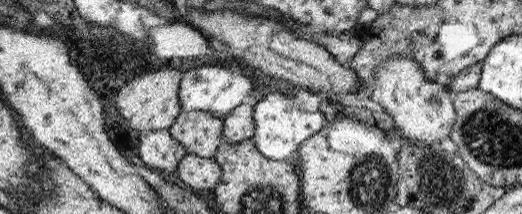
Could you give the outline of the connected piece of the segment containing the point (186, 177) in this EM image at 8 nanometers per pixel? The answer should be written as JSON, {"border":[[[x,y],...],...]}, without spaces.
{"border":[[[186,154],[176,171],[179,178],[193,190],[204,191],[213,190],[223,174],[223,169],[213,157],[201,158],[195,154]]]}

